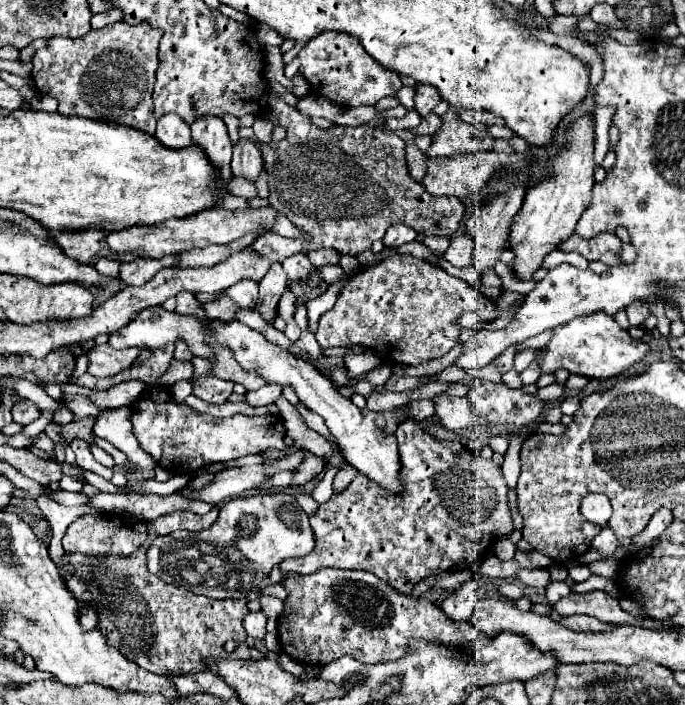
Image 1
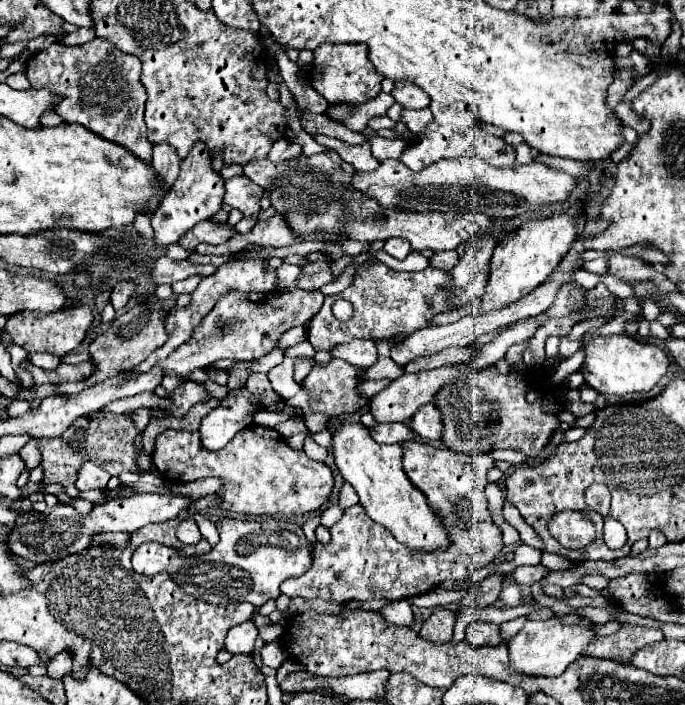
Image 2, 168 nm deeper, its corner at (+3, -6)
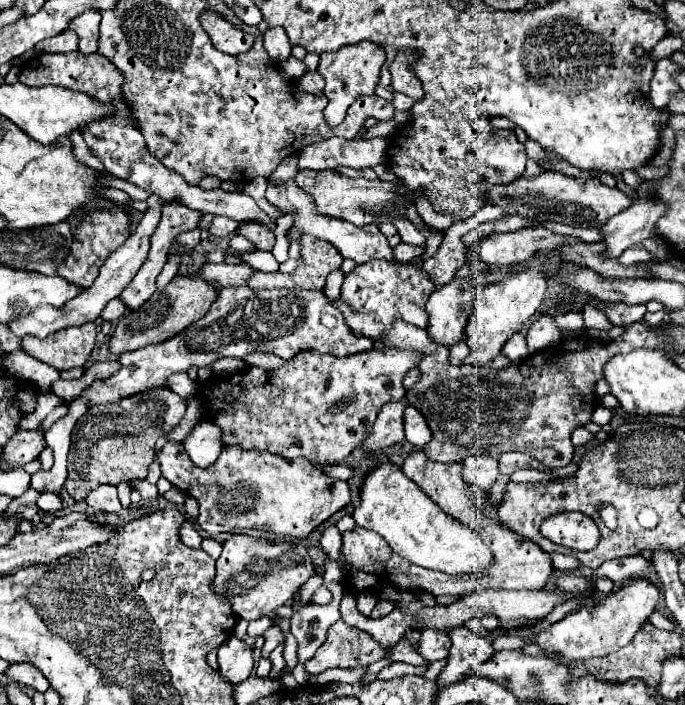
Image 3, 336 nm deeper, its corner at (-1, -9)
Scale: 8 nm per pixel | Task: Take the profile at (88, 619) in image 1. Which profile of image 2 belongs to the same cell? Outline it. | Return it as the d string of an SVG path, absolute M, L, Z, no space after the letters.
M61 651L61 655L57 655L57 657L51 661L51 665L47 667L47 673L49 673L51 677L55 677L55 679L61 679L65 673L71 671L71 663L73 663L73 659L71 659L69 651Z

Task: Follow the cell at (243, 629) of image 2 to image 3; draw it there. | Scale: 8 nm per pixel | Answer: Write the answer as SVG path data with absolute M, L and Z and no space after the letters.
M237 636L227 638L227 642L219 646L217 660L219 674L223 674L223 678L227 678L231 684L243 682L253 670L253 650Z

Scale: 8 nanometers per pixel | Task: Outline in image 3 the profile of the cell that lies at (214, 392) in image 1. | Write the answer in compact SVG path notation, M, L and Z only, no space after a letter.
M167 388L135 394L119 404L97 404L83 416L83 428L75 426L69 450L67 490L73 498L85 498L101 484L143 480L155 458L157 438L169 434L185 416L183 398Z

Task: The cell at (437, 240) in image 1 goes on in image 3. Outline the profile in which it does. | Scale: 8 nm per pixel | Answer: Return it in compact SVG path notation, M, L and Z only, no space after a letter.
M395 218L393 226L397 228L397 232L399 232L399 236L401 236L403 242L409 242L409 244L416 246L425 246L423 234L407 218Z

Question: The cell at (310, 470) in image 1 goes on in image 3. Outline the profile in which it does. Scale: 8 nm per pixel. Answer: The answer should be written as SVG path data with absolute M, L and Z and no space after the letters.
M167 442L159 450L161 476L177 490L199 502L197 524L207 534L263 534L275 538L307 538L319 524L329 520L335 512L351 504L351 490L347 482L333 480L305 458L293 464L281 456L257 450L241 450L227 446L213 466L195 468L181 442Z

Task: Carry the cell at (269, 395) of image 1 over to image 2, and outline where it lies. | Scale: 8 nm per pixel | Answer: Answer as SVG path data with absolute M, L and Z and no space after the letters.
M245 387L229 391L221 405L201 421L199 431L203 447L209 451L223 449L243 427L253 423L255 411L259 409L261 403L255 401Z

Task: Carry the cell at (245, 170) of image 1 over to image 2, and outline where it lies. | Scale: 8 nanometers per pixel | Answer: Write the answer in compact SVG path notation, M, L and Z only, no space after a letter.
M237 175L231 177L225 183L225 203L231 207L237 207L245 217L253 215L257 217L261 211L261 199L263 199L263 189L255 183L251 183L251 179L247 179L245 175Z

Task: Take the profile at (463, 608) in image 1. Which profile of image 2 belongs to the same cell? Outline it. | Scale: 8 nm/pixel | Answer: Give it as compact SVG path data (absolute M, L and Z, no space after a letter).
M435 609L435 611L425 619L423 629L419 631L419 635L423 635L423 639L435 641L435 643L445 643L445 641L451 641L455 623L457 623L457 613L455 613L455 611Z

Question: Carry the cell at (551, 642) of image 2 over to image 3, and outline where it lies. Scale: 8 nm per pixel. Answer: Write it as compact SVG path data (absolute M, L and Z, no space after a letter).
M639 578L637 582L629 582L621 586L615 594L603 596L597 604L583 604L581 608L569 612L563 620L543 630L537 636L537 644L553 654L563 656L565 660L585 660L595 656L605 656L615 652L617 648L631 642L635 632L647 622L659 602L659 588L649 580Z

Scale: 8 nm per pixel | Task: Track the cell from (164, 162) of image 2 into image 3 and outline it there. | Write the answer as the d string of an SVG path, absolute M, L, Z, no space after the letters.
M155 194L149 196L149 206L151 210L143 216L141 224L137 226L137 230L133 232L133 236L127 238L125 244L121 244L107 260L105 264L101 266L101 272L99 276L95 278L95 282L91 284L89 290L83 290L81 294L77 294L71 302L67 302L63 308L51 308L51 306L37 306L35 310L31 310L31 314L25 314L25 316L19 316L15 320L11 320L7 326L9 330L23 338L23 336L35 336L35 338L45 338L47 334L51 332L57 332L57 330L63 330L63 328L69 328L69 326L81 326L81 324L87 324L87 322L95 322L99 318L99 314L103 312L103 308L107 306L109 300L113 300L115 296L119 296L125 286L133 280L133 276L139 272L139 268L143 266L143 262L147 260L147 252L149 252L149 238L151 234L155 232L157 224L159 224L159 218L161 218L161 206L163 206L163 200Z

